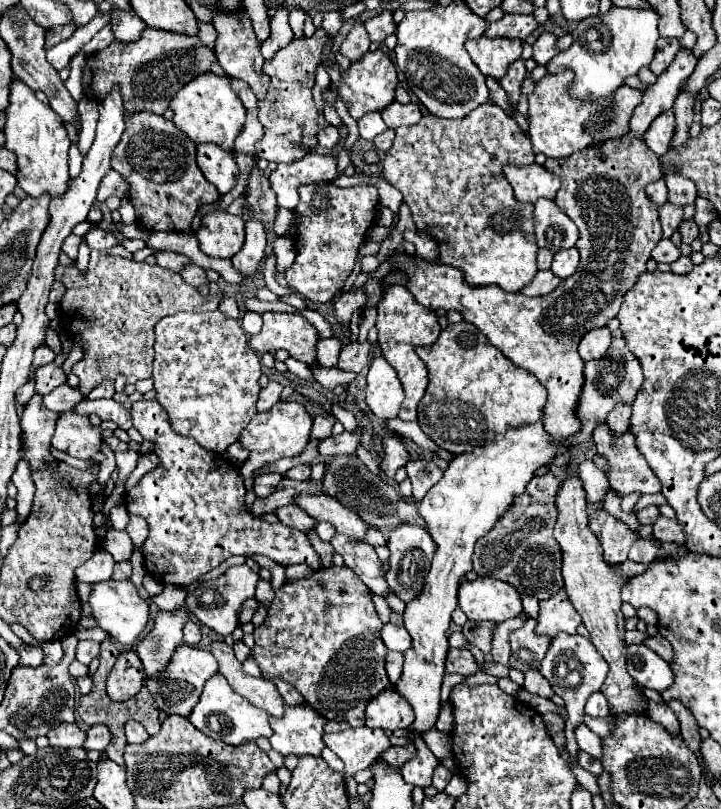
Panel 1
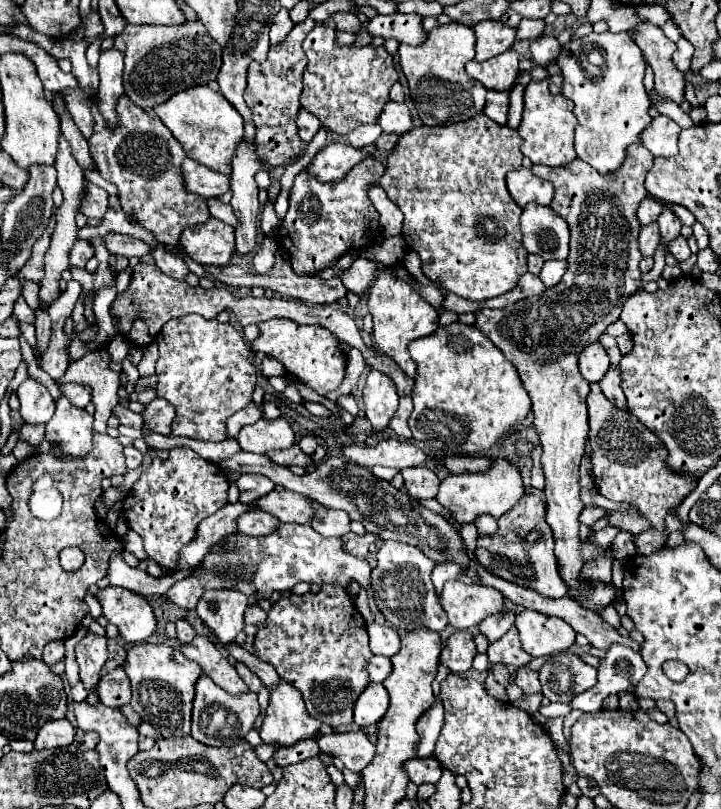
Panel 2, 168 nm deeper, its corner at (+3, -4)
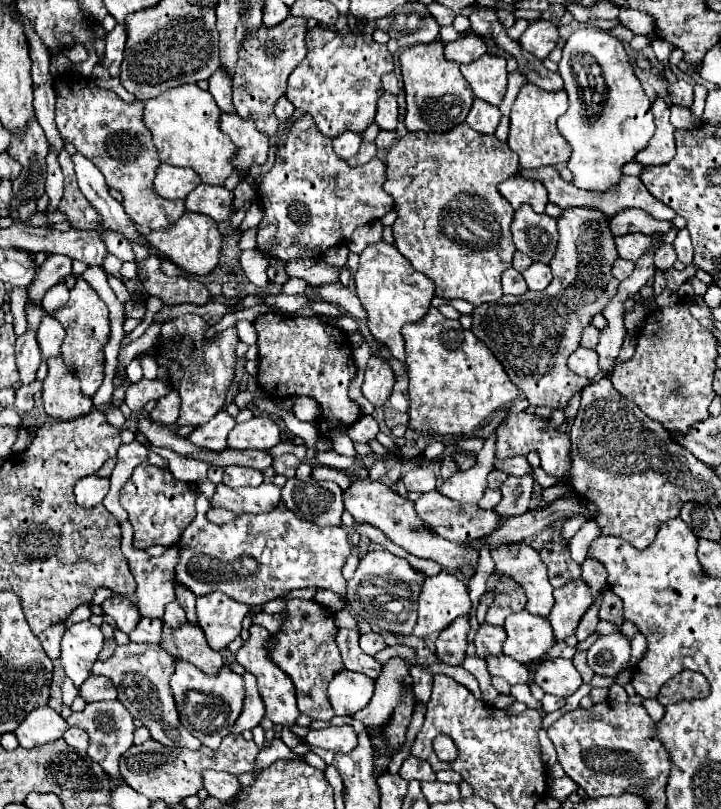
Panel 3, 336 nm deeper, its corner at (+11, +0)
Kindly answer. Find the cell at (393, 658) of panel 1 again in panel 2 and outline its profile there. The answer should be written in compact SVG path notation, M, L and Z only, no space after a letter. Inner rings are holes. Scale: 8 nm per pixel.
M372 656L368 664L368 674L370 674L370 682L382 684L390 676L390 660L382 656Z

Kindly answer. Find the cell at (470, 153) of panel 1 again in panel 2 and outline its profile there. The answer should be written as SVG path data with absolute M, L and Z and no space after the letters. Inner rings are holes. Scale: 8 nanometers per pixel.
M484 114L456 124L418 126L398 136L394 150L388 156L386 172L380 178L380 186L404 214L402 236L406 244L420 254L424 276L444 284L446 290L472 302L484 302L510 292L520 276L528 272L528 252L522 246L520 232L522 208L510 198L504 182L510 170L518 170L522 166L524 156L520 152L520 144L522 136L518 130L498 126Z

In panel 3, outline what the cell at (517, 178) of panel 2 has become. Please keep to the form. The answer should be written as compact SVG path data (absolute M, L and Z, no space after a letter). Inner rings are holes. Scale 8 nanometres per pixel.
M510 176L498 186L498 192L510 202L514 210L522 204L530 204L538 214L544 214L544 208L548 204L546 188L540 182L526 180L522 176Z

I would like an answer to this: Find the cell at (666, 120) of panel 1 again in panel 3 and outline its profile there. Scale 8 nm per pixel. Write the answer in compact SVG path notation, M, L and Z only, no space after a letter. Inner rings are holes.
M656 96L654 104L654 120L656 120L656 132L650 138L648 146L636 154L636 162L642 166L662 166L670 162L676 154L674 146L674 132L676 128L670 124L670 108L668 104Z

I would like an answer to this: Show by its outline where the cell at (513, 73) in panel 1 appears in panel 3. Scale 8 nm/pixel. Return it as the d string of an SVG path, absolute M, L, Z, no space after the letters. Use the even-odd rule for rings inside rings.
M476 98L472 104L472 110L468 112L466 124L480 134L494 134L498 122L500 122L500 110Z

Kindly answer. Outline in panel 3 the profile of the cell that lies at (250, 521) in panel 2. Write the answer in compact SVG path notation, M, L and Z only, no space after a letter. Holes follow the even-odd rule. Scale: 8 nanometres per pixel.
M210 508L210 510L206 512L206 518L208 518L210 522L214 522L214 524L226 524L226 522L234 520L236 516L234 516L232 512L228 512L228 510L222 510L222 508Z

